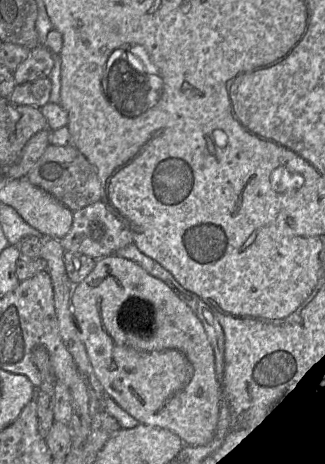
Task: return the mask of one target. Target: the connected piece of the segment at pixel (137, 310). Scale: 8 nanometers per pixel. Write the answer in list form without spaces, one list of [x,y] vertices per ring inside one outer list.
[[[110,255],[99,259],[93,271],[82,282],[74,285],[70,303],[96,377],[111,398],[140,423],[168,429],[178,435],[185,445],[204,446],[213,440],[223,404],[221,378],[215,368],[214,351],[200,319],[165,282],[150,275],[132,260]]]

